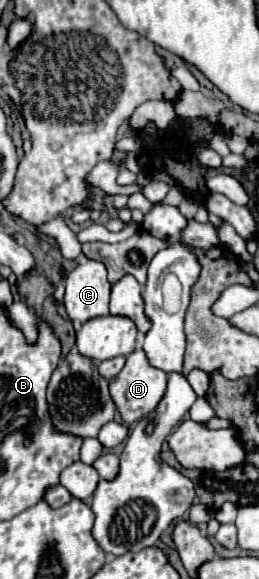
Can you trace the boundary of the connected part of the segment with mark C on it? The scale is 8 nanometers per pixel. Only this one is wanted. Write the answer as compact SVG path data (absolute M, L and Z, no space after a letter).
M87 260L67 276L65 310L73 322L87 322L109 314L111 284L103 262Z

